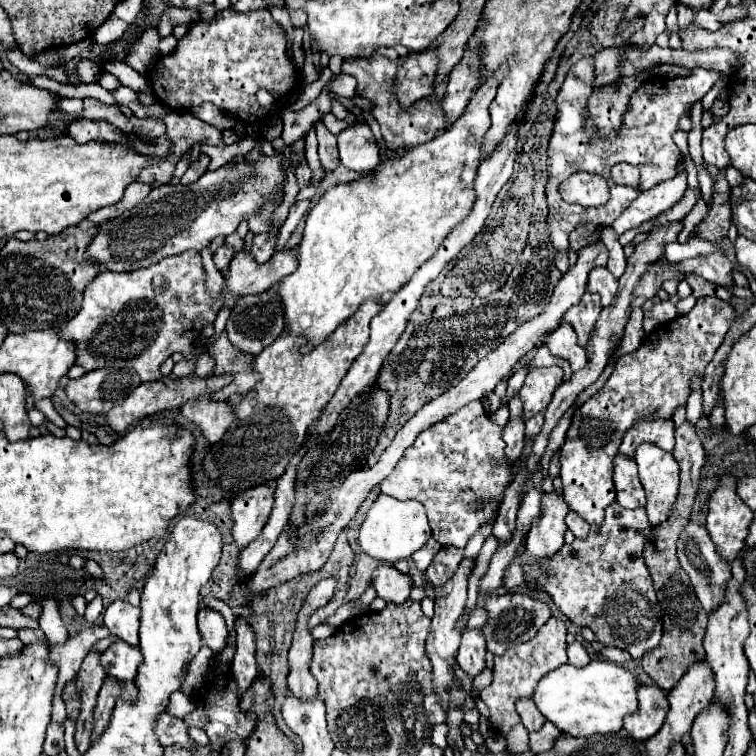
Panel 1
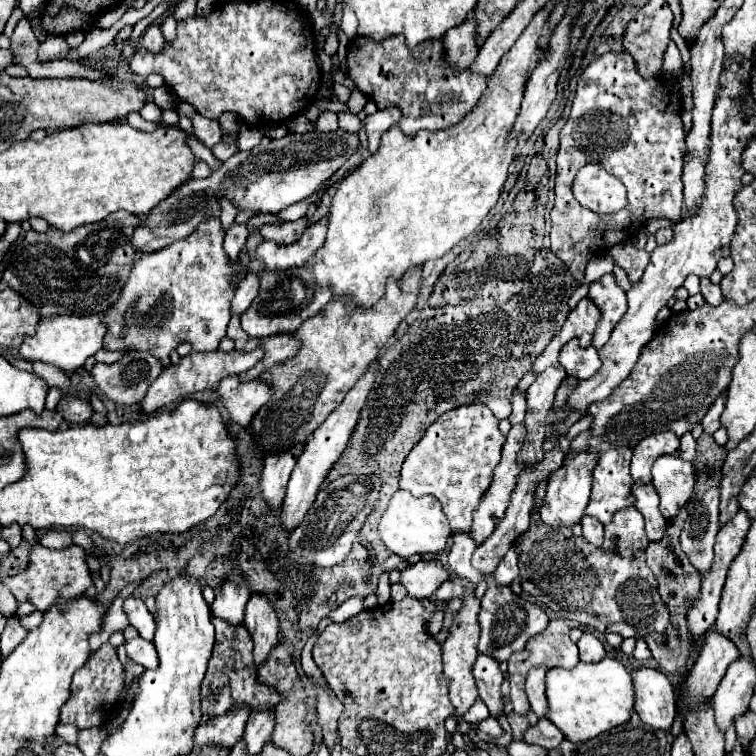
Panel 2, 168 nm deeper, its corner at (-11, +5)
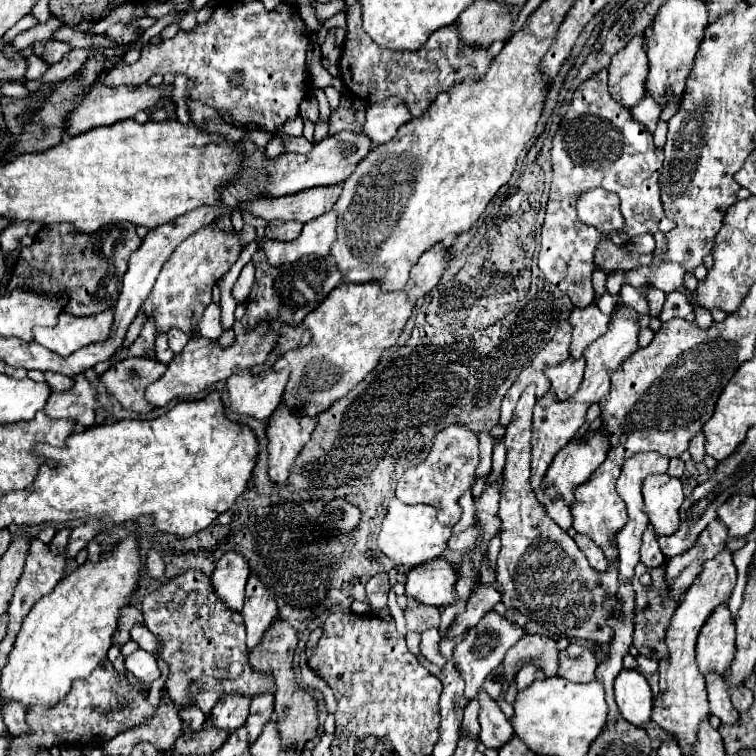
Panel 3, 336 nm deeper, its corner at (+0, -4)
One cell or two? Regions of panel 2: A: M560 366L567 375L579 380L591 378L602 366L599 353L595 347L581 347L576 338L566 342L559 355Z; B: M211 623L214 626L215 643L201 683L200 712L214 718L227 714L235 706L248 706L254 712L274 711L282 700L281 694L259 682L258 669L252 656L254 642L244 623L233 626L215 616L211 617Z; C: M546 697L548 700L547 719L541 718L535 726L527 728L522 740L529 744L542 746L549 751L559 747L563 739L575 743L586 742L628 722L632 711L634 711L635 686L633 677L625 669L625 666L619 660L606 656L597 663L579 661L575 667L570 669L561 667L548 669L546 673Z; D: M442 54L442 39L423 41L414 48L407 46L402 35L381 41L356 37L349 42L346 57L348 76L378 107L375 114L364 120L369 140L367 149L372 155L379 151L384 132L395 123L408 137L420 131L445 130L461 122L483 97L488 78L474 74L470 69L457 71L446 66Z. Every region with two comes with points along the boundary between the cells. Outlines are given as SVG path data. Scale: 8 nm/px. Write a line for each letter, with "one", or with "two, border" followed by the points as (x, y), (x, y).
A: one
B: one
C: two, border (547, 719), (557, 728), (565, 738)
D: two, border (378, 110), (395, 105), (401, 115), (397, 120), (398, 122)

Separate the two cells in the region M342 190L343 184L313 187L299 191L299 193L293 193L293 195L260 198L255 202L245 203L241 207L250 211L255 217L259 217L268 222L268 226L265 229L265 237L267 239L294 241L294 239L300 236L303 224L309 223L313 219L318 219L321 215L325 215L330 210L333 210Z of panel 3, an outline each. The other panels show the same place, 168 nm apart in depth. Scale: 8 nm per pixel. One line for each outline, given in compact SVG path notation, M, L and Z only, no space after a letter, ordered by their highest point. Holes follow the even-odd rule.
M343 184L313 187L293 195L260 198L241 207L267 222L293 220L305 224L333 210L342 190Z
M272 220L268 221L266 227L267 239L277 239L280 241L294 241L302 232L303 224L293 220Z

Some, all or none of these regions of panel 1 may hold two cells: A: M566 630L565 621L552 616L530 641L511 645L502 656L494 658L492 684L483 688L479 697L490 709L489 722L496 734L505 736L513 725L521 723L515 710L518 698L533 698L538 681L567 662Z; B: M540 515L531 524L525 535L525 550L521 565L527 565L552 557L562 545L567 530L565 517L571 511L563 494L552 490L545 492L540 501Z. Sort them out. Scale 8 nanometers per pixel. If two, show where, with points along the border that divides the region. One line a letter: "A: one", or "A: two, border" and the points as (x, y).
A: one
B: one

